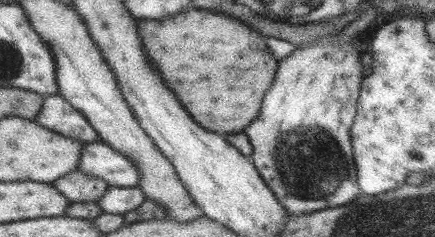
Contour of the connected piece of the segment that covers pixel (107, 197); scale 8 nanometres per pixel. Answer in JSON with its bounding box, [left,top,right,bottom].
[95,187,146,215]

